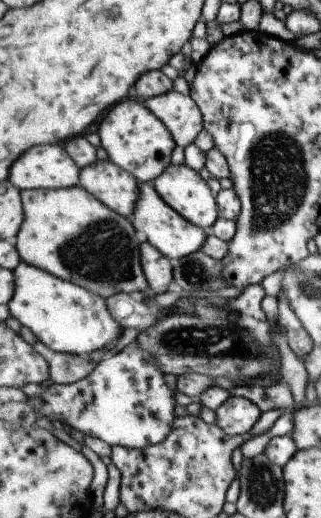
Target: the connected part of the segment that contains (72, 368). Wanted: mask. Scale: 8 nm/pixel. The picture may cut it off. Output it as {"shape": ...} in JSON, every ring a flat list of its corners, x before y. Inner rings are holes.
{"shape":[[22,326,20,334,27,343,30,343,37,353,50,362,50,372,53,384,74,384,93,373,97,362,93,362,89,353,83,355,71,355,63,352,56,352,50,346,45,345,28,327]]}

